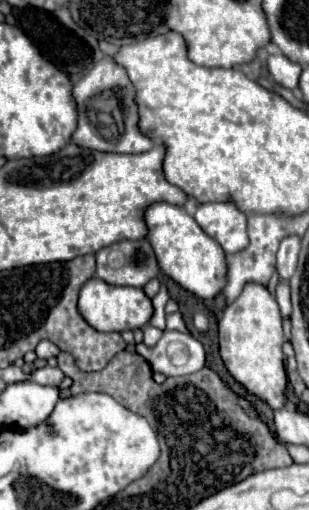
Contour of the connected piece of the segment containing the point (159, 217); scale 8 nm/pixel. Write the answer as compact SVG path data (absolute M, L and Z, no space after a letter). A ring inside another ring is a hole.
M154 202L144 210L144 222L148 226L146 240L152 244L156 252L156 260L160 268L182 288L196 294L198 298L214 298L226 282L226 264L224 252L218 242L202 232L196 220L180 206L168 202Z

